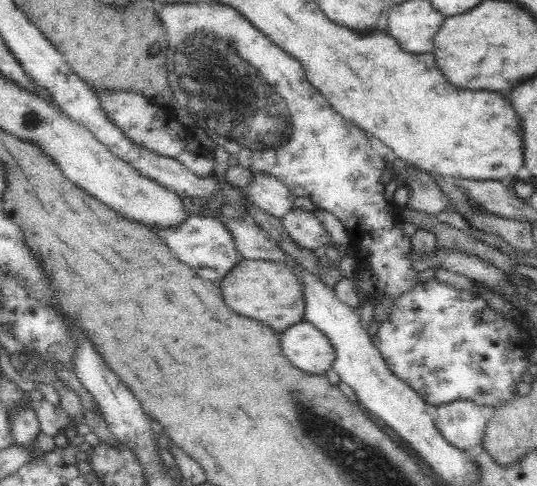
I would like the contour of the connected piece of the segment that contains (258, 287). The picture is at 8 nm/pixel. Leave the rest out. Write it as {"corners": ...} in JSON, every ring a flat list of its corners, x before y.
{"corners":[[240,259,222,279,218,281,223,302,234,313,261,321,276,332,303,320,305,301,303,285,294,275,291,267,275,261,262,259]]}

